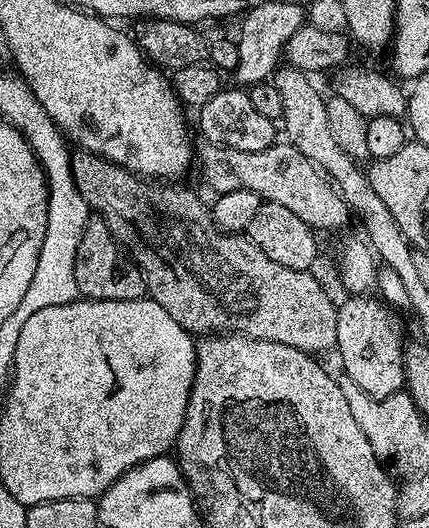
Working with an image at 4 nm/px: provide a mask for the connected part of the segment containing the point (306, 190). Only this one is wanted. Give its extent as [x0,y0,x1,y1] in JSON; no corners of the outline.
[193,140,343,229]

